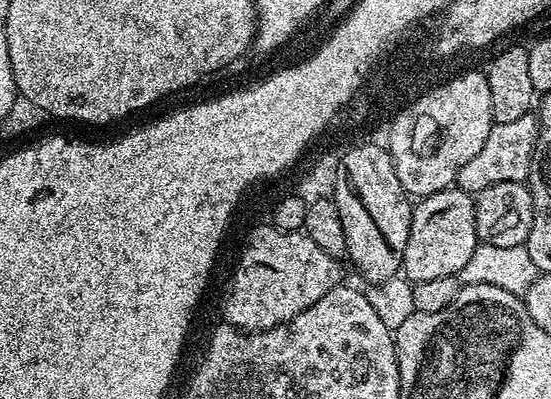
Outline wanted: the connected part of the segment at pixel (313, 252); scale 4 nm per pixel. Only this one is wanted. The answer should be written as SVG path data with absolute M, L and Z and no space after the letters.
M259 223L235 277L227 309L230 320L226 324L245 329L247 333L259 333L288 323L312 307L312 303L324 299L328 291L343 284L342 264L339 258L316 247L305 232L275 229L273 224Z

